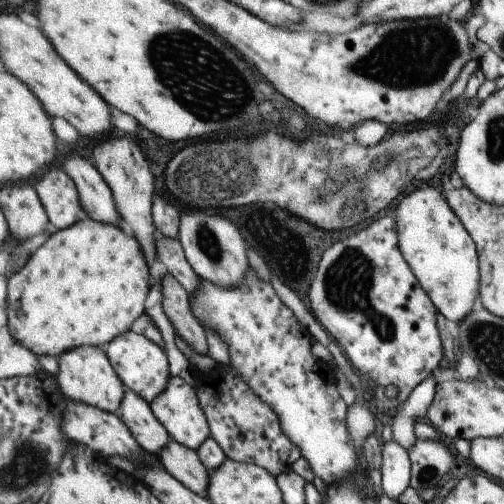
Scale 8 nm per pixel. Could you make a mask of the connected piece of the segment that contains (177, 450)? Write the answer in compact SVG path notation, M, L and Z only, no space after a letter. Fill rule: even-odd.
M171 438L170 443L159 454L166 469L178 478L187 488L202 497L208 496L210 470L203 464L199 453L195 449Z

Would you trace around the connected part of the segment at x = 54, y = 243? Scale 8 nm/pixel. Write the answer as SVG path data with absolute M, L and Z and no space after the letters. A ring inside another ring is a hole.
M85 218L50 236L49 242L31 256L31 264L11 278L9 308L5 308L7 324L13 336L35 354L59 358L64 352L83 345L109 344L129 331L133 322L146 314L145 302L152 285L147 256L138 238L127 236L119 225Z

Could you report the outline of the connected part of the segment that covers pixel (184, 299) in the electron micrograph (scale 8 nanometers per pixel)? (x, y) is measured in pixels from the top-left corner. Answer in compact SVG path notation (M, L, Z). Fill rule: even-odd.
M169 272L159 281L159 284L162 287L161 302L164 312L175 328L175 332L198 354L209 356L206 328L203 328L194 315L188 290Z

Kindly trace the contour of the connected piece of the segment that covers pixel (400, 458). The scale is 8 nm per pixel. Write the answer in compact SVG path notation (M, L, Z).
M393 439L389 441L379 440L381 449L381 473L380 486L389 498L397 497L410 486L410 460L408 452L398 445Z

